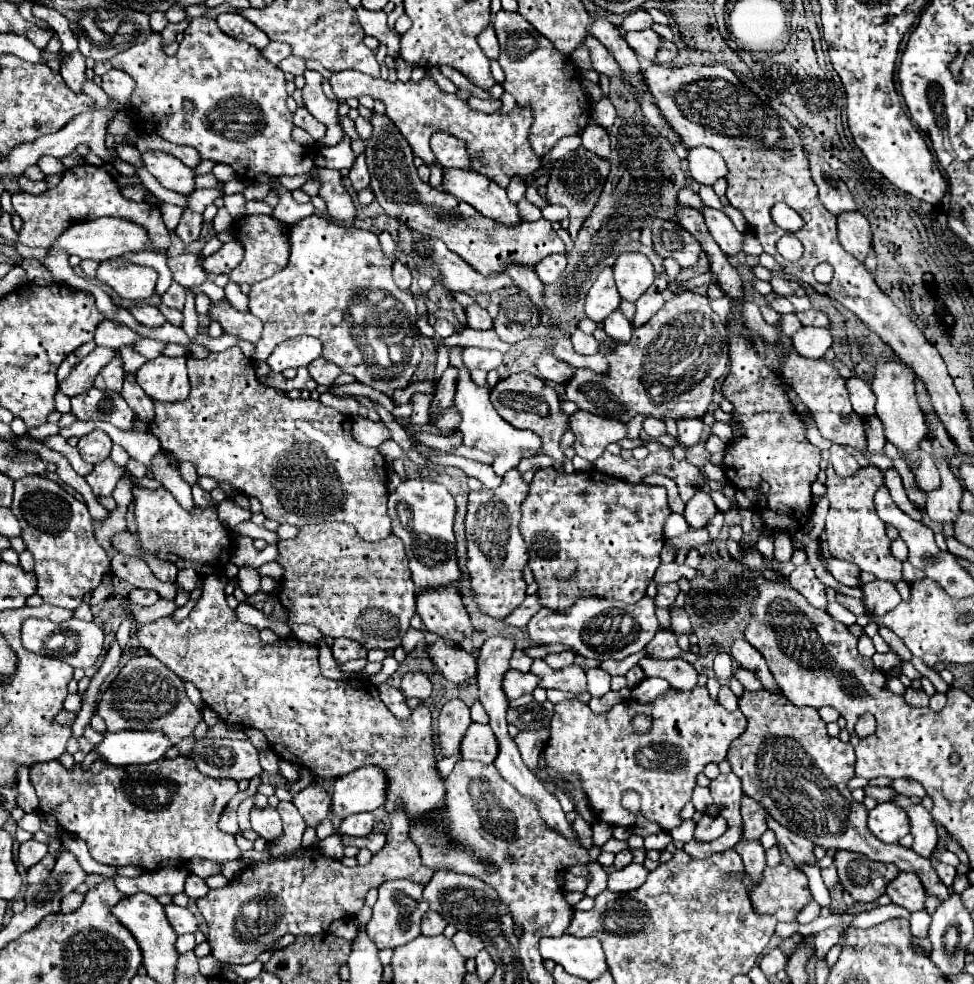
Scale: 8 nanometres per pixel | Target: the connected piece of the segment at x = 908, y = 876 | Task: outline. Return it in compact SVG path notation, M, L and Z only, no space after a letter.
M901 871L899 877L895 877L887 885L887 895L891 903L905 907L907 911L919 911L923 909L925 901L925 889L915 873L905 873Z

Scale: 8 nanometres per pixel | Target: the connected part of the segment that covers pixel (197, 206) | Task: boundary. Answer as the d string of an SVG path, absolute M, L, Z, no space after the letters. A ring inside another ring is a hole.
M195 189L193 193L189 193L189 197L185 197L185 201L189 209L203 213L205 207L211 205L217 197L221 197L221 189Z

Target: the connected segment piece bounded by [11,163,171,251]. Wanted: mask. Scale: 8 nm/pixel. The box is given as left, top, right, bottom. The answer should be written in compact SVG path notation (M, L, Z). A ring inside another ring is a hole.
M89 163L67 169L63 173L59 185L49 189L47 193L31 195L25 191L15 191L11 195L11 201L13 201L13 209L23 219L23 227L19 231L19 243L23 243L27 247L48 249L53 241L63 233L66 225L77 223L77 221L99 219L103 215L129 219L129 221L141 225L149 237L149 245L145 247L145 251L157 251L157 249L165 251L171 245L169 229L165 227L165 223L161 219L159 207L155 203L149 203L149 201L137 203L137 201L125 199L119 193L119 187L113 181L113 177L103 167L95 167Z

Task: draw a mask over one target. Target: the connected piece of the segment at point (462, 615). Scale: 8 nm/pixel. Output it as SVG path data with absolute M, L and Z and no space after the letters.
M455 587L421 591L417 597L417 613L423 625L449 645L457 645L473 633L469 613Z

